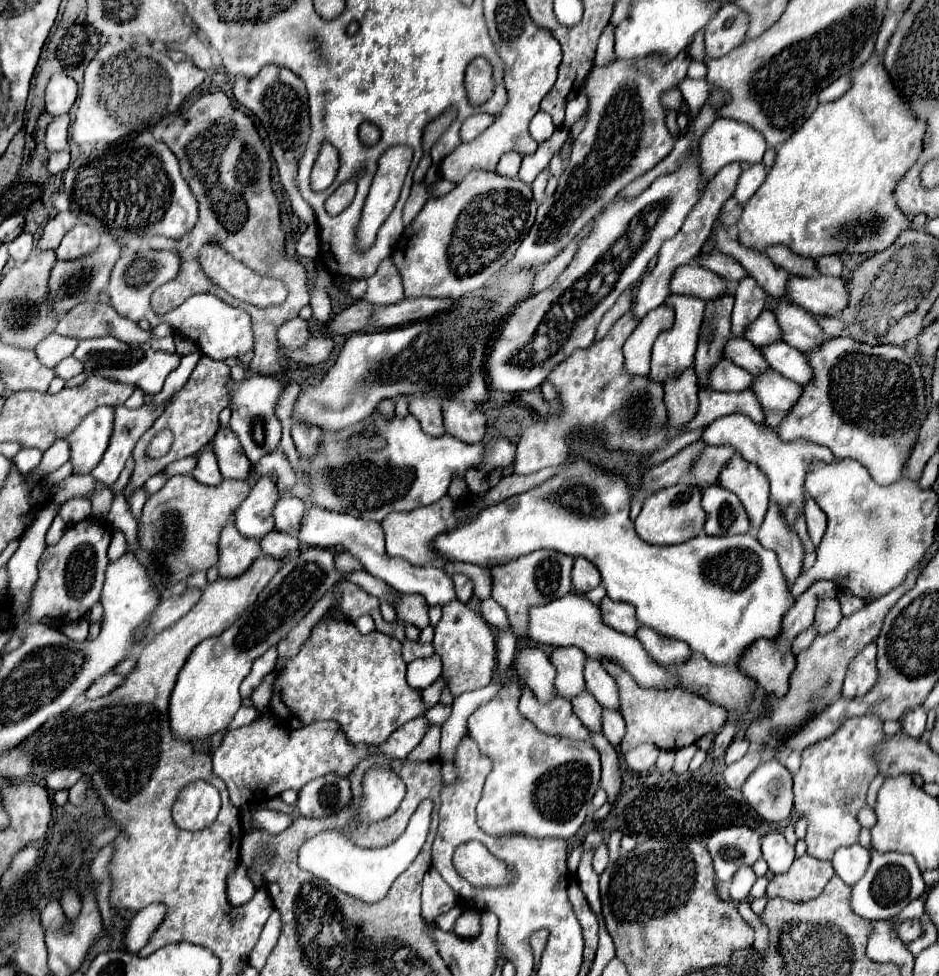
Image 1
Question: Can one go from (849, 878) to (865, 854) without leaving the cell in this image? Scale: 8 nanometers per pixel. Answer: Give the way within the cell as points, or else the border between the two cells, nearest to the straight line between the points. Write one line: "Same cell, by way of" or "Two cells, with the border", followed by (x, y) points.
Same cell, by way of (856, 867)

